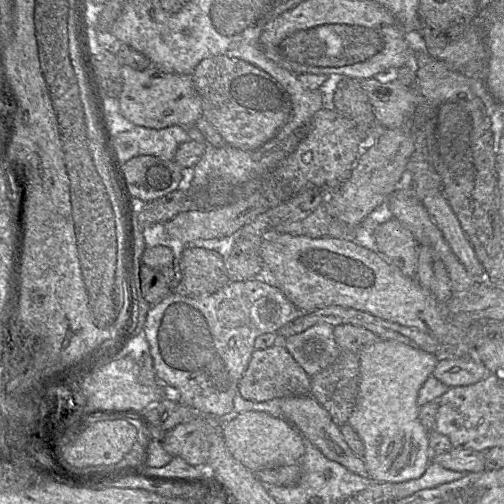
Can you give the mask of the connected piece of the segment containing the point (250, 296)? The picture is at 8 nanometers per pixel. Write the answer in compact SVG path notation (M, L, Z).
M257 277L229 282L215 293L197 297L171 292L156 305L152 305L144 330L155 374L166 387L176 393L180 402L204 415L230 417L235 414L233 400L238 391L238 383L255 350L256 338L265 333L277 332L287 322L302 314L305 313L288 300L279 288Z

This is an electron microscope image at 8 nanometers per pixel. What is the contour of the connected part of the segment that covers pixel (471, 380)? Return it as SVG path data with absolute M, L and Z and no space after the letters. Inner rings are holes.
M469 357L438 360L432 375L449 388L471 385L491 374L483 362Z

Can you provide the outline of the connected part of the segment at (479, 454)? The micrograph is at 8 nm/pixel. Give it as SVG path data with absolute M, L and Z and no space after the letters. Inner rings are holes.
M452 447L447 452L433 454L431 461L450 470L479 472L485 469L485 452Z

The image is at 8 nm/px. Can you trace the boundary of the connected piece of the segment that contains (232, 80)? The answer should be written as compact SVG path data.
M225 55L205 58L192 73L202 99L205 117L227 144L241 150L256 150L273 138L290 120L293 98L273 76L244 60Z

